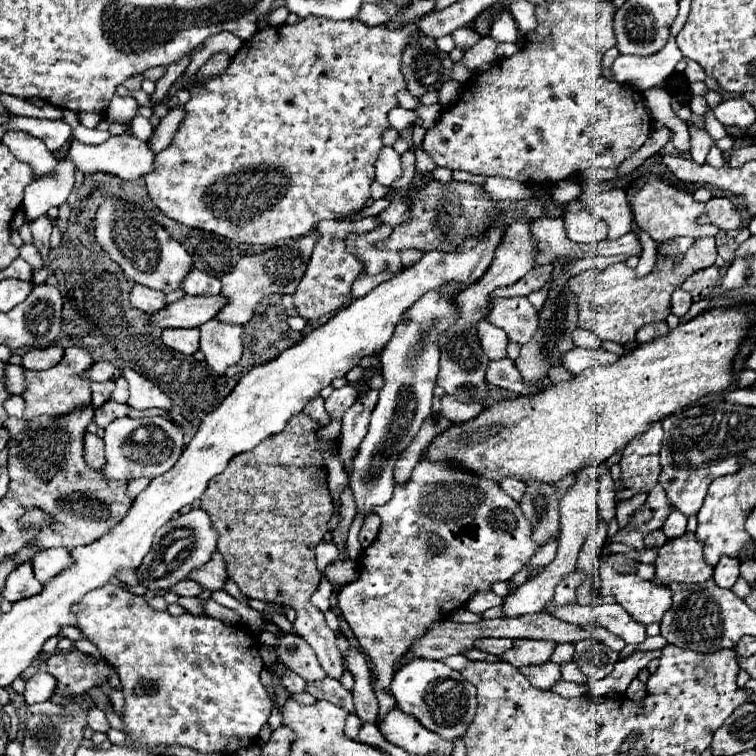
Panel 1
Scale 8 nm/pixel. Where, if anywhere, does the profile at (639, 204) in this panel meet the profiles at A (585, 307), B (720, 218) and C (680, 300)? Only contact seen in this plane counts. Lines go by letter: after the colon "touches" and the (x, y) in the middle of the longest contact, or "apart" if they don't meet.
A: touches (704, 236)
B: touches (706, 224)
C: apart

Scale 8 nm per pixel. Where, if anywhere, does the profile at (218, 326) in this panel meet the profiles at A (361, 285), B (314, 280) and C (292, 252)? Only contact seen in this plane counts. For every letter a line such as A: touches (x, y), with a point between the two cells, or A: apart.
A: apart
B: apart
C: touches (228, 321)

